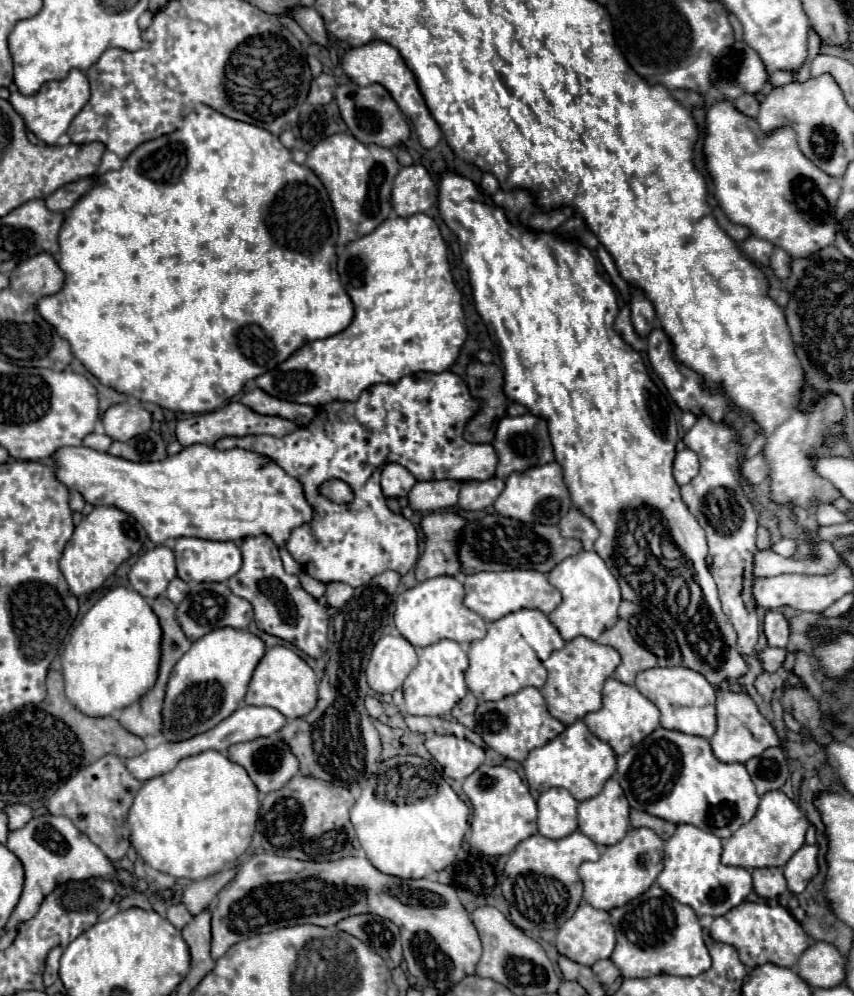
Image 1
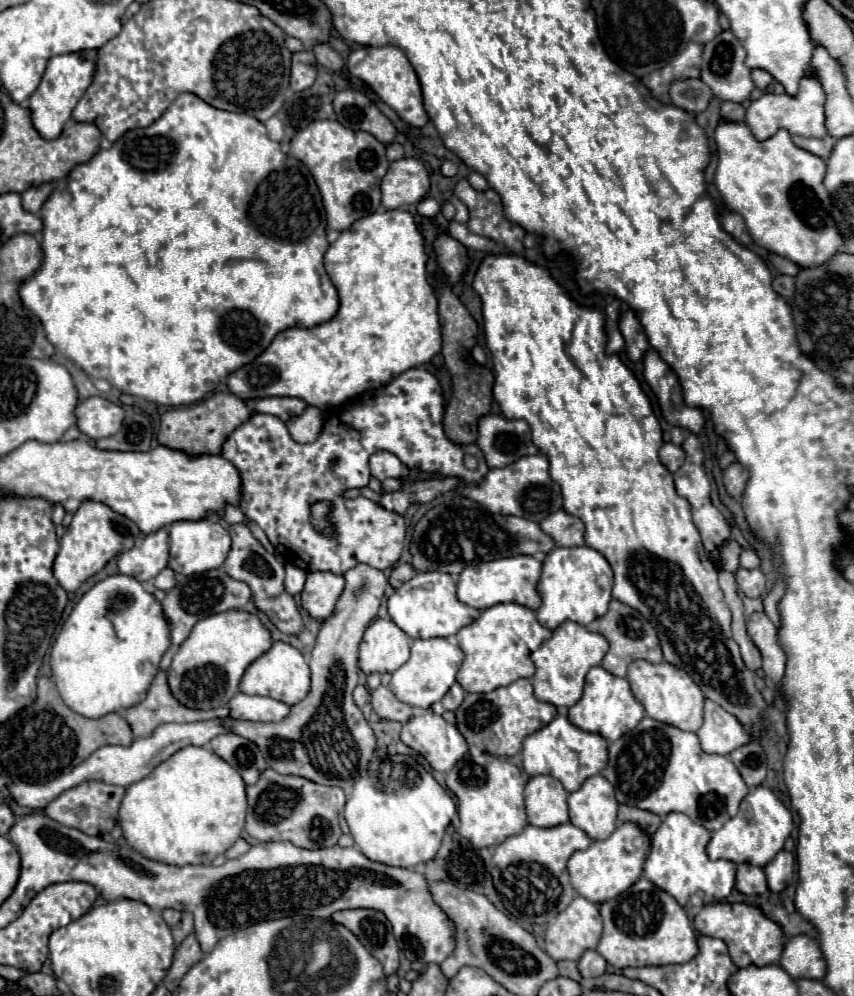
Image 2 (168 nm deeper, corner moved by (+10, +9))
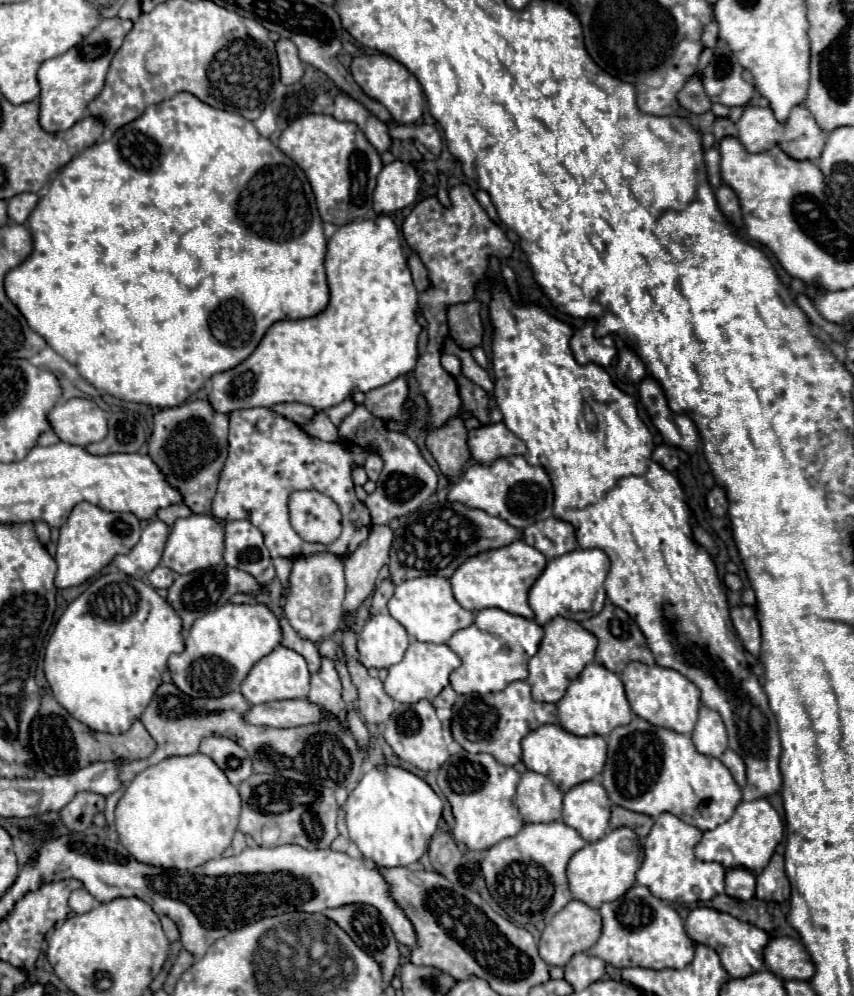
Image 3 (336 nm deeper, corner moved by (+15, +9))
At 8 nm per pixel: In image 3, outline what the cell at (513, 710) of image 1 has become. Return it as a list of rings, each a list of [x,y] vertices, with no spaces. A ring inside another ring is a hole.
[[[514,681],[504,691],[486,695],[460,695],[452,707],[452,737],[468,753],[490,753],[500,765],[512,767],[520,761],[520,741],[530,731],[546,723],[556,723],[558,713],[554,703],[538,703],[530,695],[526,681]]]

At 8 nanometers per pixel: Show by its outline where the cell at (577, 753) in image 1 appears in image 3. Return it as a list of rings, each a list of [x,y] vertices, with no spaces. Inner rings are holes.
[[[558,723],[542,725],[540,729],[528,733],[522,741],[522,761],[528,769],[542,773],[552,779],[552,783],[566,793],[578,783],[598,779],[606,763],[606,741],[602,737],[576,737],[564,731]]]

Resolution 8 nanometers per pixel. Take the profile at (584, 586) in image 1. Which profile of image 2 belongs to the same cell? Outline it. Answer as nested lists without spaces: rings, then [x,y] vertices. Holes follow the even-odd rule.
[[[587,545],[555,547],[543,561],[543,571],[539,579],[539,593],[543,603],[537,609],[537,619],[551,631],[565,621],[589,625],[593,619],[607,613],[611,601],[611,587],[613,587],[613,571],[599,551]]]

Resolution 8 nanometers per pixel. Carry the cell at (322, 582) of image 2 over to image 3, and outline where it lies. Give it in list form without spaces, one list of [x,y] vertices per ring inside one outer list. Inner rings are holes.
[[[314,553],[308,557],[298,557],[288,577],[290,587],[284,591],[286,605],[284,615],[292,629],[312,643],[328,639],[340,629],[342,621],[342,601],[344,601],[344,559],[334,553]]]

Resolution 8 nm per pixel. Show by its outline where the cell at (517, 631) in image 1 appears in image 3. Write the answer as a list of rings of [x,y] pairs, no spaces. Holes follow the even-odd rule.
[[[502,609],[478,611],[474,623],[454,633],[448,647],[460,657],[462,665],[450,677],[450,685],[456,693],[490,693],[500,691],[508,683],[528,677],[528,661],[538,651],[542,641],[542,627],[536,621],[510,615]]]

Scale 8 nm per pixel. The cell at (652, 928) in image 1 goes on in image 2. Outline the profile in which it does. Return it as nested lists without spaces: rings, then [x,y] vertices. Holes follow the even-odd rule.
[[[641,877],[619,897],[601,903],[603,935],[597,953],[615,969],[687,963],[697,955],[697,939],[685,909],[663,889]]]

